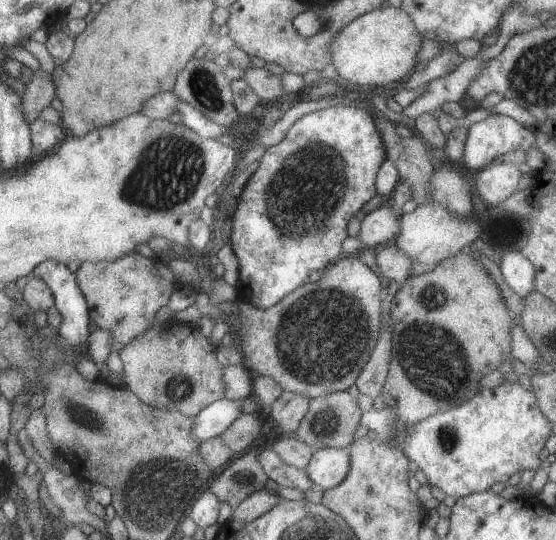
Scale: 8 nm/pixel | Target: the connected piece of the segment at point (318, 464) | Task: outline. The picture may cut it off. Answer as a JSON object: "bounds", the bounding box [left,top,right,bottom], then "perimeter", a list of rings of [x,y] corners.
{"bounds":[304,447,349,491],"perimeter":[[[328,447],[313,451],[304,471],[306,471],[307,475],[311,478],[313,486],[316,489],[324,491],[339,485],[340,482],[346,478],[349,468],[348,452],[344,448],[337,449],[334,447]]]}

